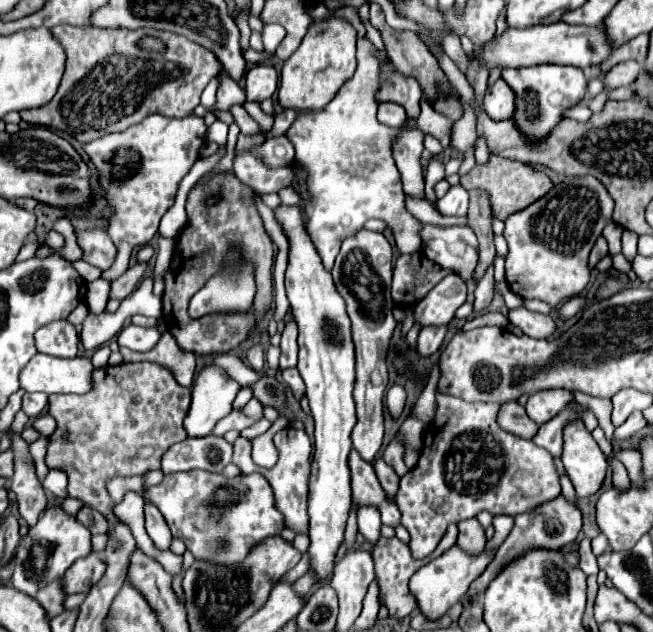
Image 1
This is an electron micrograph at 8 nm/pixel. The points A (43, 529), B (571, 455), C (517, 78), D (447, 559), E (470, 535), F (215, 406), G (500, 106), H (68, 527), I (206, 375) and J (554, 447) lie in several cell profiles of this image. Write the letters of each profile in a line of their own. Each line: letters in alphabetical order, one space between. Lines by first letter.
A H
B
C
D
E
F I
G
J

